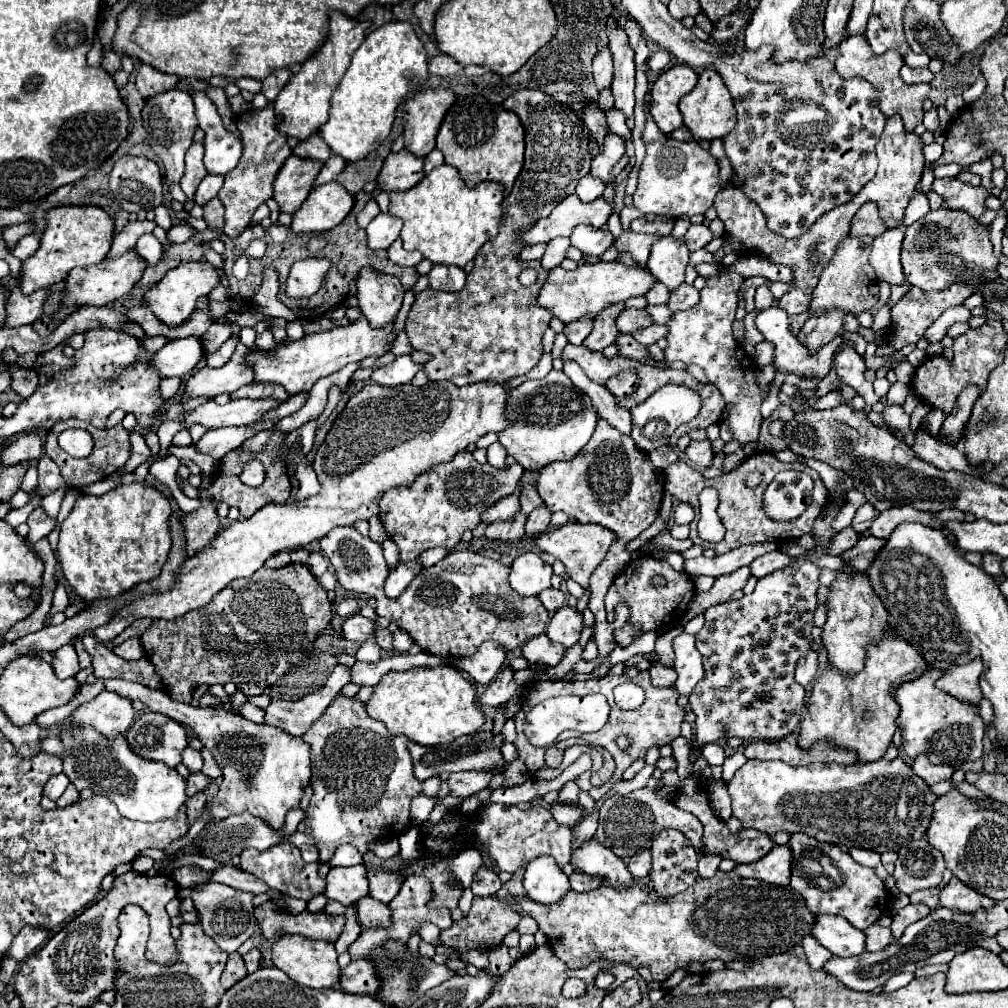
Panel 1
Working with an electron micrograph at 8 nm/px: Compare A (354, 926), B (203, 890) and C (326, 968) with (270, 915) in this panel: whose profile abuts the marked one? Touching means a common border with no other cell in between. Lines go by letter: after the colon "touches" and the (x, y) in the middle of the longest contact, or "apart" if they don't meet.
A: touches (342, 929)
B: touches (255, 917)
C: touches (305, 937)

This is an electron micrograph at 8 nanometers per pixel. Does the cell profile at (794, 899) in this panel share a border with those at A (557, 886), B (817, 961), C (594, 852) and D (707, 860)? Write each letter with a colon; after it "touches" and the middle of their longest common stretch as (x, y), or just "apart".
A: touches (544, 903)
B: touches (803, 937)
C: touches (618, 887)
D: touches (707, 876)

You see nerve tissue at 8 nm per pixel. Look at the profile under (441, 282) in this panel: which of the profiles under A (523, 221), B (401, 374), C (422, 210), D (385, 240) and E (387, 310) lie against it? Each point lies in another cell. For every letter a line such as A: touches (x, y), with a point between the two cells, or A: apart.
A: touches (450, 291)
B: apart
C: touches (448, 265)
D: apart
E: apart

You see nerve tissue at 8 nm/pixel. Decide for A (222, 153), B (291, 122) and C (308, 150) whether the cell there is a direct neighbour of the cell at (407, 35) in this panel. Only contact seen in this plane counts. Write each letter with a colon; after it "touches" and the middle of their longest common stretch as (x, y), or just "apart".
A: apart
B: touches (341, 79)
C: touches (325, 142)

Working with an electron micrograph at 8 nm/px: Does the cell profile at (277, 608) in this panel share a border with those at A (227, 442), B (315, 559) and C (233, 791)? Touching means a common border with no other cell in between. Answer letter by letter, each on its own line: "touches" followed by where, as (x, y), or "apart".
A: apart
B: touches (311, 572)
C: touches (175, 698)

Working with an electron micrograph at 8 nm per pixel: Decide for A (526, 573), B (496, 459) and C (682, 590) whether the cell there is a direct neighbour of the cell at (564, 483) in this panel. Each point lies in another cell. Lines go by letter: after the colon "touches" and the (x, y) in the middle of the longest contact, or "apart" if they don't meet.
A: apart
B: apart
C: touches (607, 592)

